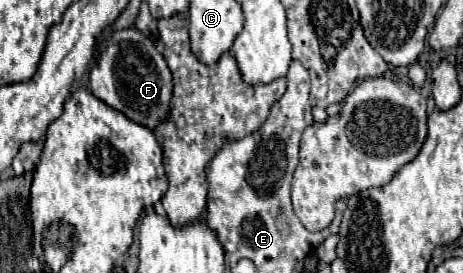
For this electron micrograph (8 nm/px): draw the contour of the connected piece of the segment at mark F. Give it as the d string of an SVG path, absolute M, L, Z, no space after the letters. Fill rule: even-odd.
M128 27L124 31L112 31L106 39L100 41L96 65L98 69L90 73L90 91L98 99L150 129L154 129L158 121L166 119L172 95L170 69L164 57L158 55L156 45L150 37L134 27Z

